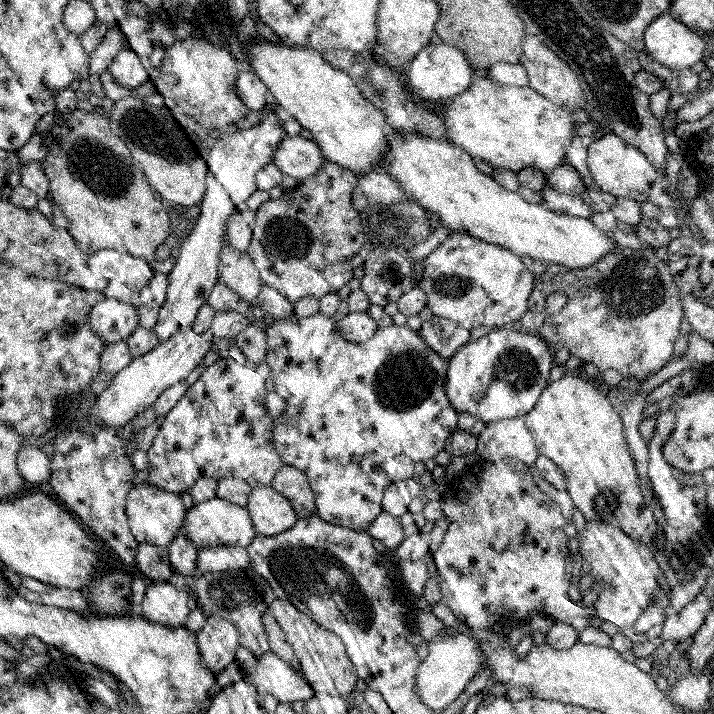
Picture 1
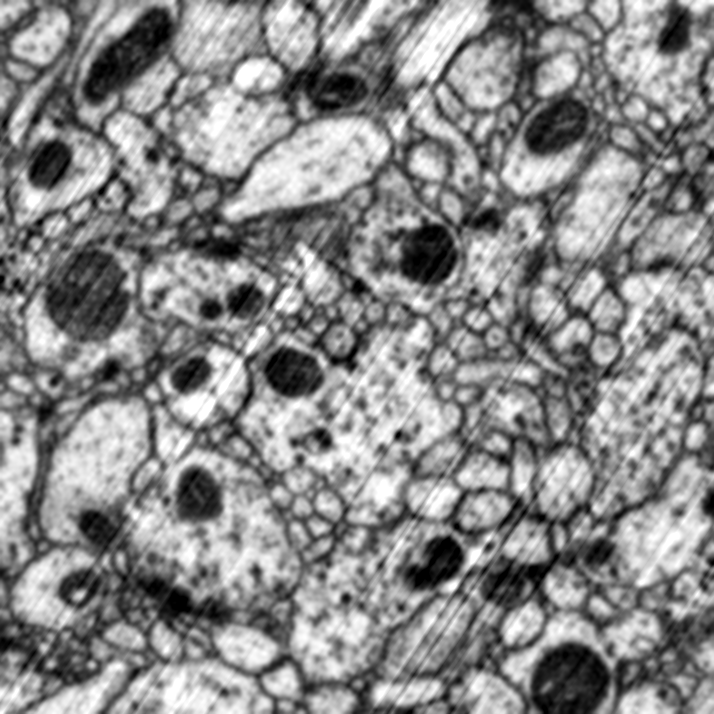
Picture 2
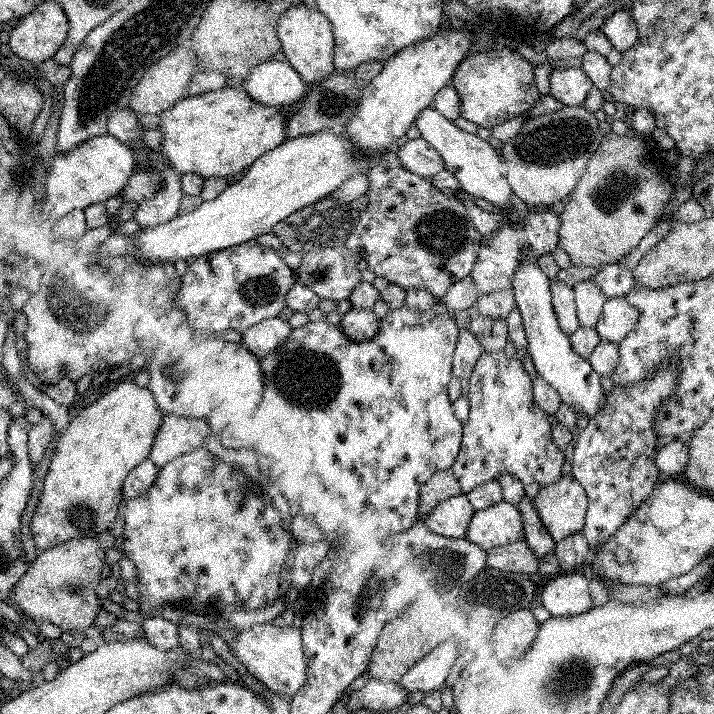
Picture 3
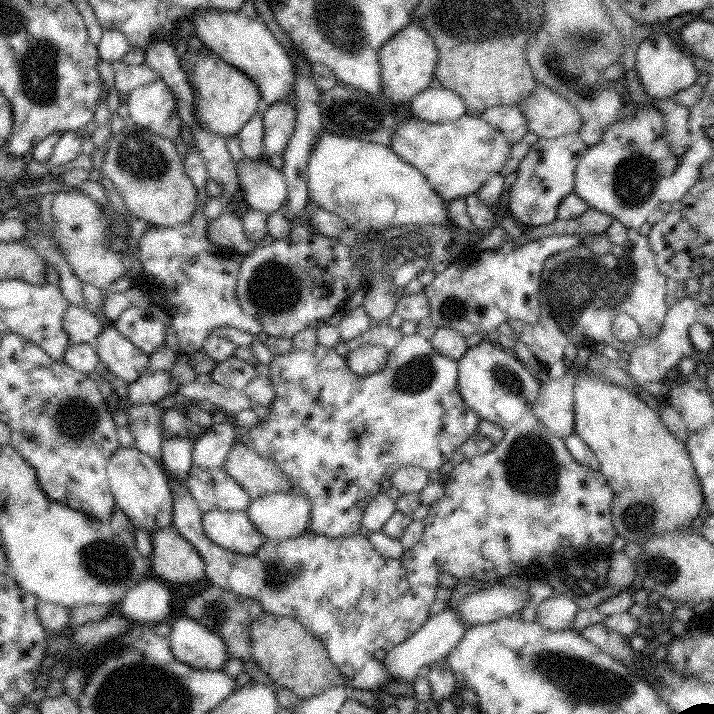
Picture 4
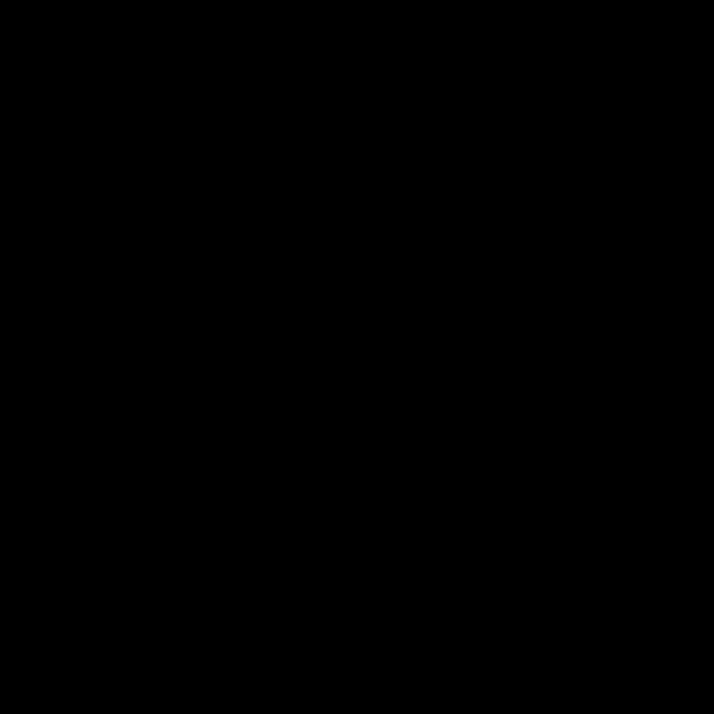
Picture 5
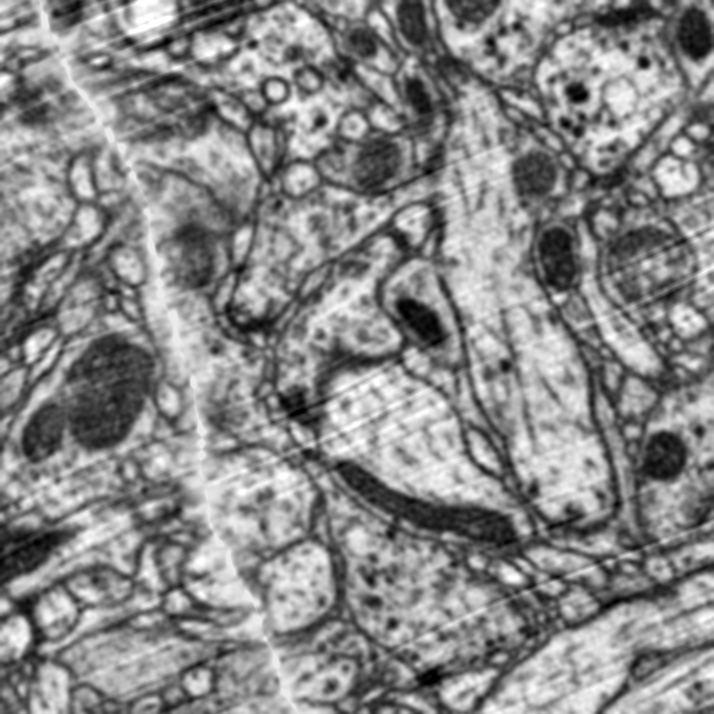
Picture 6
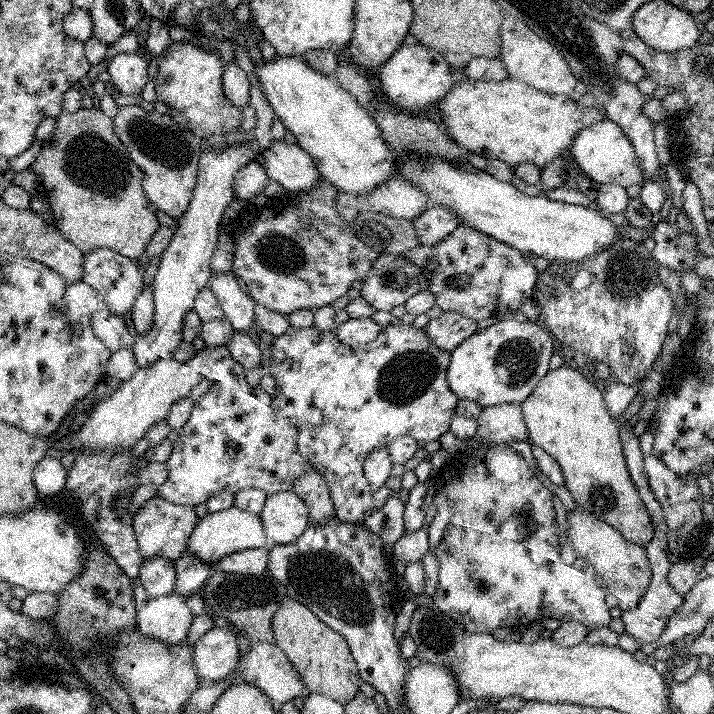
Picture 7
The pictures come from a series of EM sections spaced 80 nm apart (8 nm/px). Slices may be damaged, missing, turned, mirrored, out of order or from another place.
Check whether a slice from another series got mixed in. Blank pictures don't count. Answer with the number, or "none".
6

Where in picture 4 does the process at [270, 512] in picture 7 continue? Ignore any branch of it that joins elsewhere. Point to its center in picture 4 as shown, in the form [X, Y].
[287, 515]

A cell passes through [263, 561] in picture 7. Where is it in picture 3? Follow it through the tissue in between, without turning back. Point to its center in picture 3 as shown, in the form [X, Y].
[515, 558]

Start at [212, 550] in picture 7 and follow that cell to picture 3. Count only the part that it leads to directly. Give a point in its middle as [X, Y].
[499, 526]

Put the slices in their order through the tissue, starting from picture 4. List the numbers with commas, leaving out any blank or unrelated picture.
4, 2, 3, 1, 7

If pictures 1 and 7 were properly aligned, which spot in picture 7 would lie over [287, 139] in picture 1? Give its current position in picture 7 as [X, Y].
[272, 141]

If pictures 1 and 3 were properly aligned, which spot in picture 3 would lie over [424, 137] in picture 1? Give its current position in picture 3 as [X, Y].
[294, 149]

